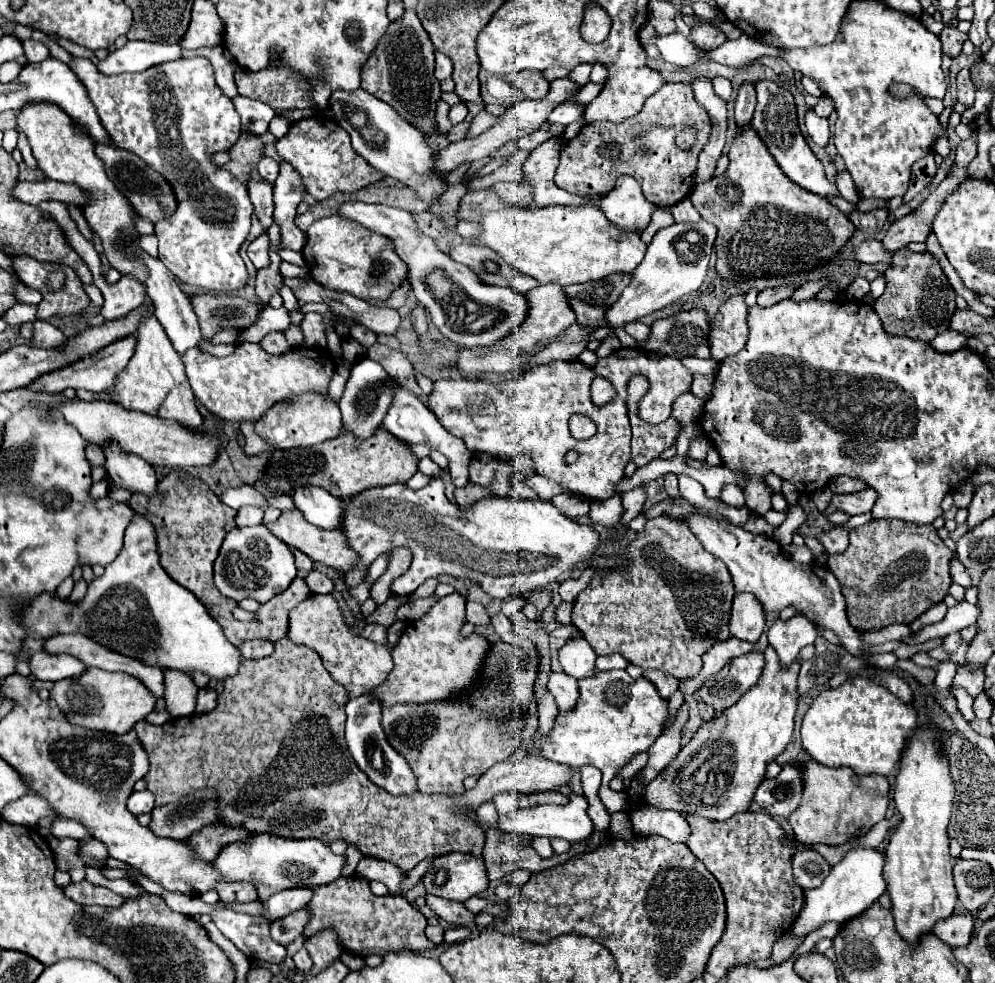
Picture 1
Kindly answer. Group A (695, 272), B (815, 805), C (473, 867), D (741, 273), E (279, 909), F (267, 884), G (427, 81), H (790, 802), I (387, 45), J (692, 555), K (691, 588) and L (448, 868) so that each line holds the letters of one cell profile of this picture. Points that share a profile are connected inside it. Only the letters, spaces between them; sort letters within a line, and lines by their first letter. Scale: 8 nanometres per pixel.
A
B
C L
D
E
F
G I
H
J K

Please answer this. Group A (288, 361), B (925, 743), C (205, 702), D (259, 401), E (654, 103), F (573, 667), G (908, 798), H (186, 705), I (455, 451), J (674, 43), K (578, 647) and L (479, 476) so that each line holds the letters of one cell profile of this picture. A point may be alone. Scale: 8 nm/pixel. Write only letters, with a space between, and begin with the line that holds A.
A D
B G
C
E
F K
H
I
J
L

